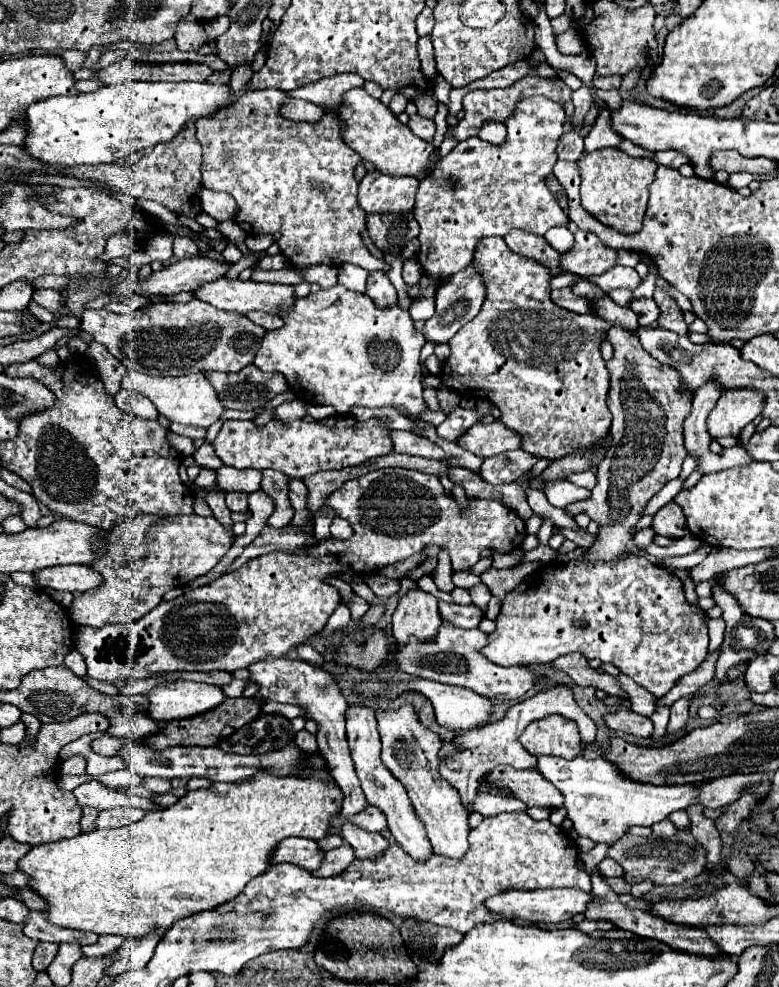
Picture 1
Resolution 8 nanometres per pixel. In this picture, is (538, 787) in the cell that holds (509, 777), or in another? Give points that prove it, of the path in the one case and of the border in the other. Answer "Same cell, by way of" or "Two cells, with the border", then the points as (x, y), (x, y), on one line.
Same cell, by way of (532, 780)

